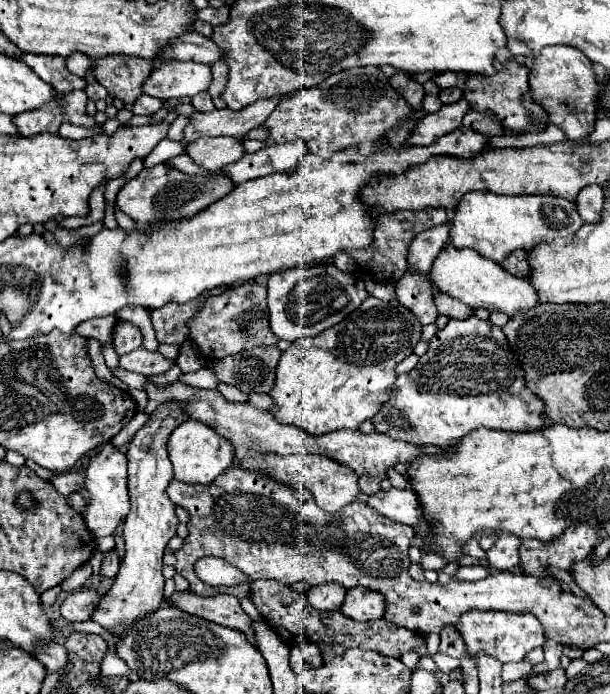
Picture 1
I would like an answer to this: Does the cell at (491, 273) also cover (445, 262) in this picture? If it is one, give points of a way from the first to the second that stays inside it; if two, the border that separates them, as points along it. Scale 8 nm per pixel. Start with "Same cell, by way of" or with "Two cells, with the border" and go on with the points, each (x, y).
Same cell, by way of (468, 264)

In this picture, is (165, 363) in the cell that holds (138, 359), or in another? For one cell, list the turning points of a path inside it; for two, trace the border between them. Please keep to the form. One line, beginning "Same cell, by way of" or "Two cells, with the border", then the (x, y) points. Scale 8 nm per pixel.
Same cell, by way of (159, 360)

